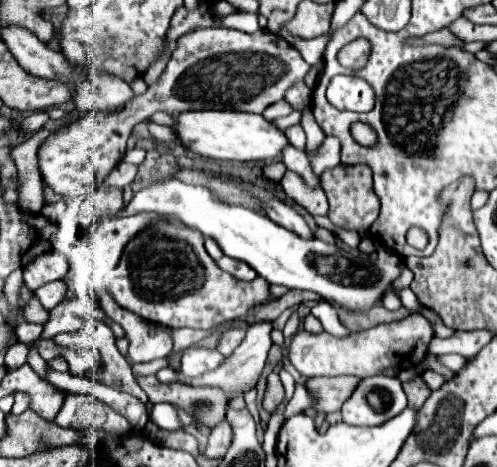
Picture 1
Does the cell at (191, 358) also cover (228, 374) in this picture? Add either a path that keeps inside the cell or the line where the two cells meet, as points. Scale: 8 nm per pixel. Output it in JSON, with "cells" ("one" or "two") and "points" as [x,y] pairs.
{"cells":"two","points":[[181,371],[187,379],[198,379],[200,376],[221,367],[225,357]]}

